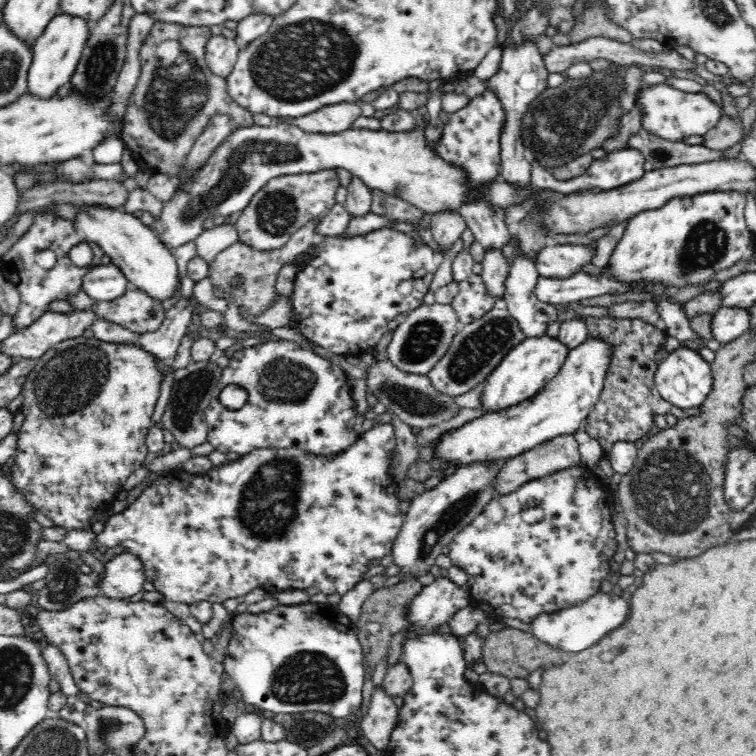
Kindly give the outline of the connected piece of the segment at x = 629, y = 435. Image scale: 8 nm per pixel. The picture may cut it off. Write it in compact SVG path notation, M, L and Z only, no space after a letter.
M588 315L580 318L588 329L587 340L595 338L611 346L602 392L585 418L582 429L596 440L606 440L610 444L645 440L652 430L654 418L666 416L672 410L672 405L660 396L655 383L658 354L668 335L641 319L614 316L600 319Z

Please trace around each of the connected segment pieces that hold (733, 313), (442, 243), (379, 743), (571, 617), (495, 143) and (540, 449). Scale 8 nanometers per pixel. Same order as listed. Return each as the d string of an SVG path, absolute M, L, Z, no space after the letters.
M720 307L712 317L712 339L722 345L746 334L750 328L749 314L744 308Z
M440 212L430 215L429 230L434 241L433 252L440 260L441 256L448 256L454 244L461 239L461 234L467 229L467 224L460 214L455 212Z
M380 688L374 690L368 713L359 722L364 737L382 754L387 752L391 732L398 723L398 710L394 700Z
M603 589L582 605L538 616L531 624L530 632L534 633L542 642L558 647L566 653L577 653L594 646L606 634L620 628L628 618L630 607L624 598L616 596L608 589Z
M486 90L483 94L471 99L471 102L455 114L449 114L450 121L445 125L443 142L441 145L432 145L442 159L460 165L469 172L471 184L486 184L500 176L501 158L499 136L502 126L506 122L501 100L494 90Z
M572 434L558 436L532 448L528 452L524 452L520 456L516 456L516 458L505 461L493 478L491 488L493 488L493 494L496 495L510 494L518 490L526 481L531 481L574 465L582 465L582 455L580 454L576 437Z

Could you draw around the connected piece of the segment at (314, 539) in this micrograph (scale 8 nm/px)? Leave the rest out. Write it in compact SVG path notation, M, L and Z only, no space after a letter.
M388 419L366 431L350 448L347 448L346 452L330 458L314 456L297 448L258 448L250 454L240 455L240 458L235 461L214 466L210 472L200 476L185 470L170 472L166 477L155 480L122 512L110 515L102 532L96 535L87 552L92 555L93 549L98 551L102 547L108 549L118 544L122 545L126 552L134 554L142 562L146 582L153 584L156 591L164 596L164 600L189 606L203 601L223 604L230 598L244 597L256 588L262 588L270 595L289 589L303 590L313 586L325 595L338 594L342 597L359 584L360 577L368 570L366 565L369 565L372 560L382 559L391 554L392 543L404 524L404 514L398 506L396 494L382 494L382 488L386 488L384 484L388 478L388 466L394 456L395 444L394 426Z

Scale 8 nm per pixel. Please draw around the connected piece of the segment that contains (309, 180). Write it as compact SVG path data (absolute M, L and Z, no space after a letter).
M330 169L306 174L286 175L270 180L270 183L259 191L250 204L243 210L243 214L235 223L239 239L258 250L269 251L283 247L286 241L308 222L322 217L335 204L335 197L341 187L338 169Z

